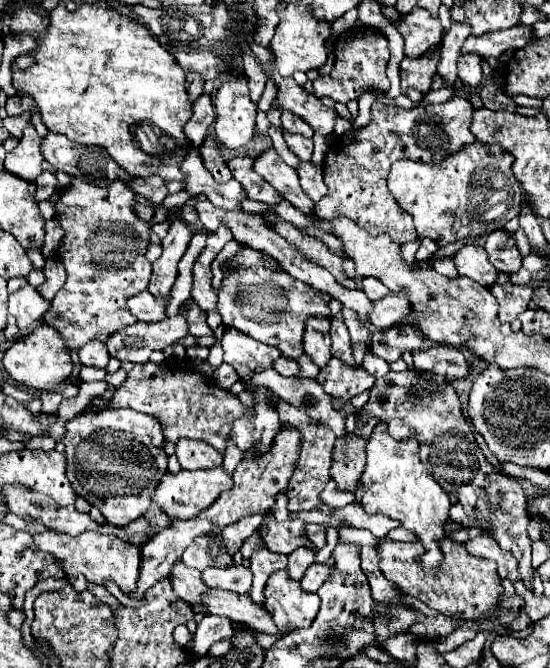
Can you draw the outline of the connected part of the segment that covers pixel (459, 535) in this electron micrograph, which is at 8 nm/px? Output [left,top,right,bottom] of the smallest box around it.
[450,527,482,543]

